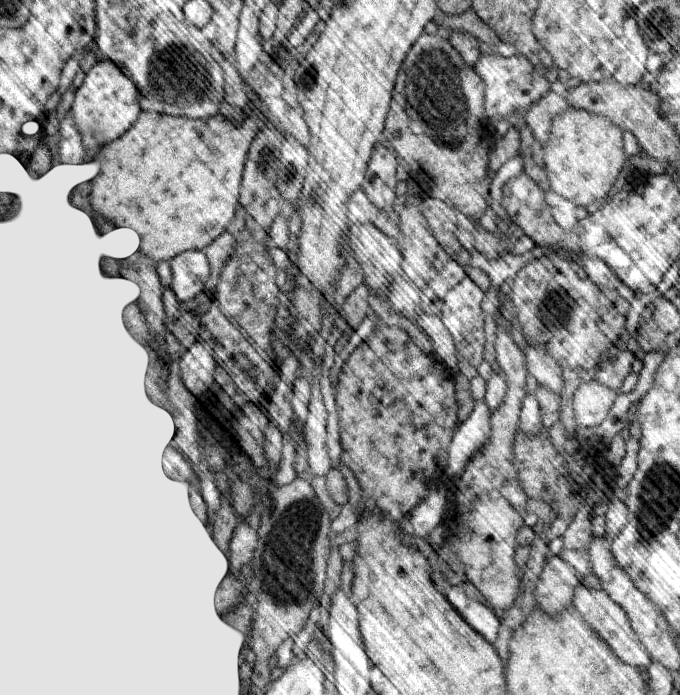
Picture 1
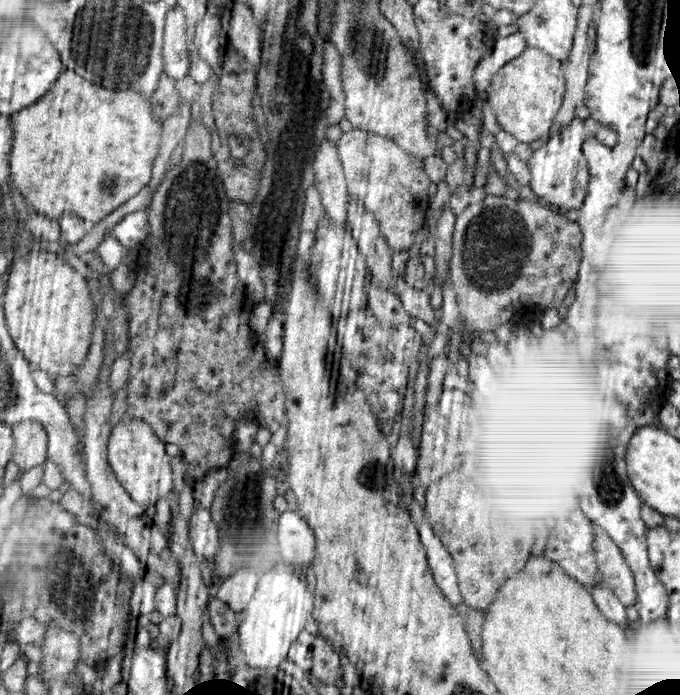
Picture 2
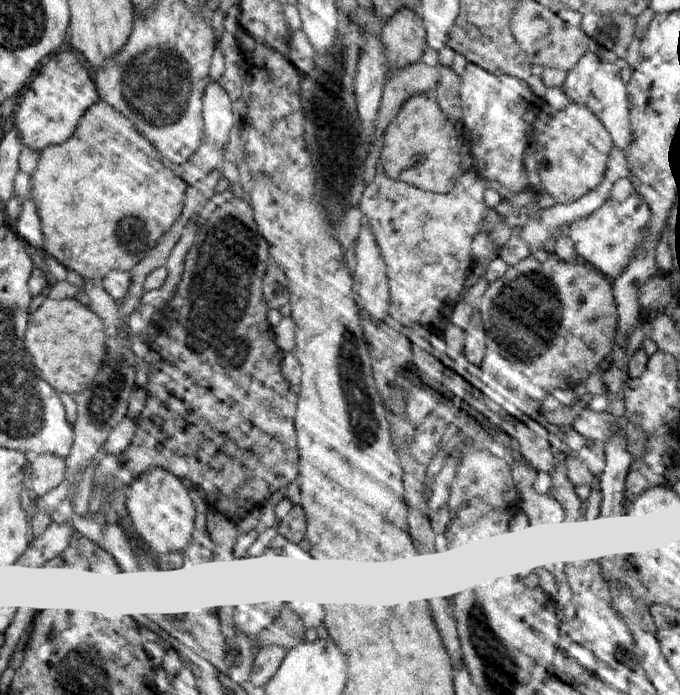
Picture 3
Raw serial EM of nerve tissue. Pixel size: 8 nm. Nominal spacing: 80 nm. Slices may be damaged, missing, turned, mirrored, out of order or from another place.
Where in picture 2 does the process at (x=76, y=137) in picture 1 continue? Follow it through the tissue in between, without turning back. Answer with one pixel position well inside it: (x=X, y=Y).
(x=1, y=137)

